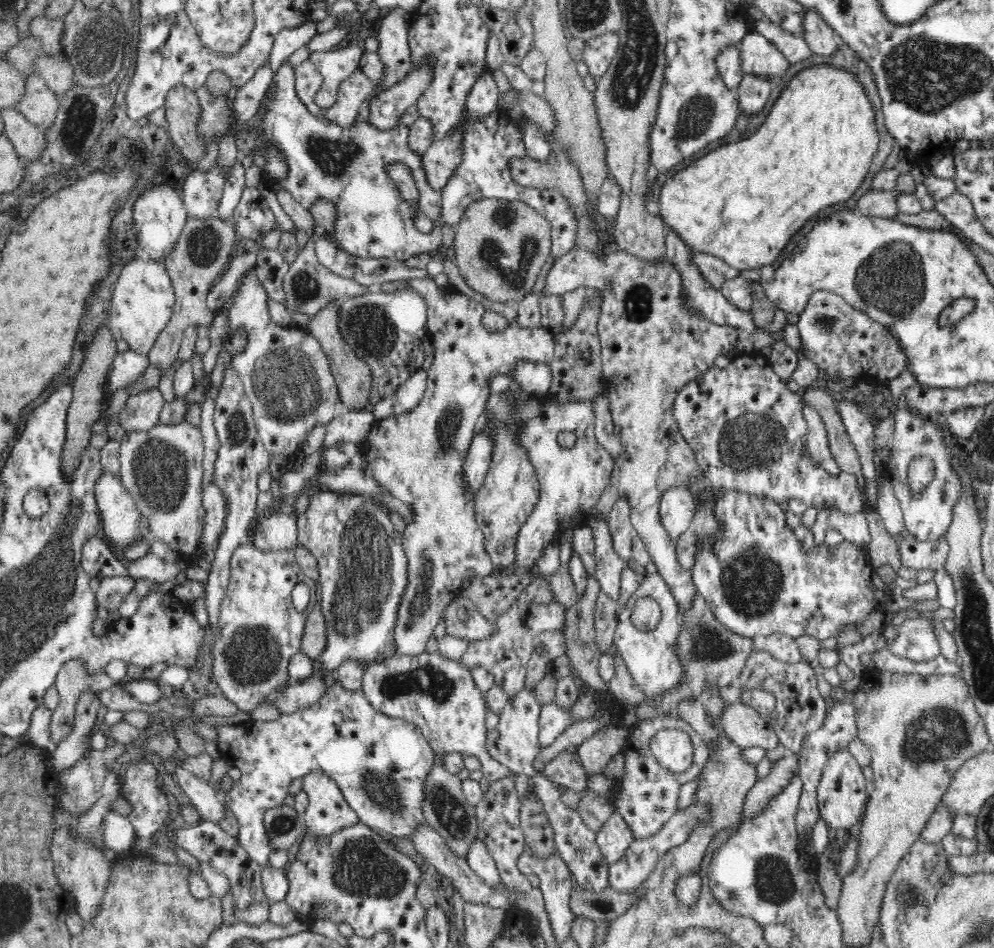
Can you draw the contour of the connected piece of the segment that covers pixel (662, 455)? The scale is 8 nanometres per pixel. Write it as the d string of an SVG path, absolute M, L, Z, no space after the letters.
M570 249L568 254L558 258L546 278L544 295L560 295L575 290L576 287L602 288L605 280L612 280L613 292L606 292L602 314L598 320L598 337L602 354L603 384L606 385L607 397L610 401L611 417L617 427L617 433L624 446L624 453L615 459L615 465L606 488L606 502L596 504L593 514L596 517L606 517L617 497L626 497L630 505L630 518L636 532L645 542L650 558L658 568L665 582L673 591L676 605L680 608L688 606L696 586L691 578L691 570L686 571L677 564L675 556L675 541L670 538L667 530L663 528L659 517L659 498L663 491L670 487L686 487L691 478L701 471L695 461L694 453L687 446L673 417L672 406L675 395L686 386L687 382L698 378L704 371L714 366L718 356L729 356L735 352L737 338L736 329L728 326L716 325L698 313L688 311L684 297L682 297L682 284L678 271L662 258L660 264L647 264L633 254L626 251L615 251L609 255L590 253L584 249Z

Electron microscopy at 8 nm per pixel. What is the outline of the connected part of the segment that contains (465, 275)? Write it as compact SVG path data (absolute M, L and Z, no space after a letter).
M482 199L471 202L463 211L460 222L455 226L453 256L459 268L460 276L466 284L476 292L484 295L492 302L520 303L530 292L538 280L542 266L551 253L551 224L532 210L532 222L526 226L522 218L516 218L515 212L526 208L524 201L505 201L504 199Z

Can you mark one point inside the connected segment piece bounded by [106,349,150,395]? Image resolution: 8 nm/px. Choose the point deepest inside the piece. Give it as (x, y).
(128, 366)

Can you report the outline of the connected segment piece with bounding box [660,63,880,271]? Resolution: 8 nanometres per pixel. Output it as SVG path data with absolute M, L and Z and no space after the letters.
M824 63L810 66L795 74L794 78L791 78L790 82L786 84L786 88L782 90L778 99L770 102L768 118L758 127L758 132L754 136L712 149L712 152L702 156L700 160L692 162L688 168L682 168L680 172L676 172L672 178L669 177L664 182L662 190L660 190L660 216L662 216L660 220L664 220L664 225L671 232L676 233L690 249L718 257L736 270L752 270L771 265L794 233L802 228L812 216L814 218L820 210L827 206L848 200L858 190L869 171L872 157L878 150L878 142L880 142L880 136L876 129L874 110L872 110L872 103L868 101L866 90L860 79L842 67Z

